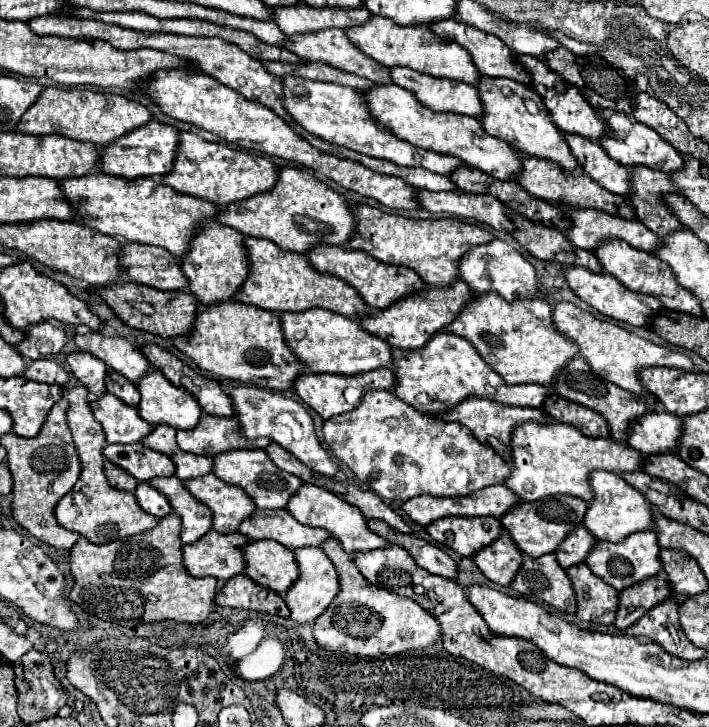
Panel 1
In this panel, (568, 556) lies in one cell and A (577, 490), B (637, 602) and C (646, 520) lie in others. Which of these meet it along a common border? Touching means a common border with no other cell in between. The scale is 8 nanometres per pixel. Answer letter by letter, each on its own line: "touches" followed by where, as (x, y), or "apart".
A: apart
B: apart
C: touches (590, 532)

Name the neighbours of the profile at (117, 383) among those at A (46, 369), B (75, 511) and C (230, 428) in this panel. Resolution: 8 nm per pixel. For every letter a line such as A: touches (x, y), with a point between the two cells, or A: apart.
A: apart
B: apart
C: apart

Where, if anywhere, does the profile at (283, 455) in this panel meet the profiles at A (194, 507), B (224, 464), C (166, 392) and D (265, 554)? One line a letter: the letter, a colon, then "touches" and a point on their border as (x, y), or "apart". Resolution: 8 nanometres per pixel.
A: apart
B: touches (281, 468)
C: apart
D: apart

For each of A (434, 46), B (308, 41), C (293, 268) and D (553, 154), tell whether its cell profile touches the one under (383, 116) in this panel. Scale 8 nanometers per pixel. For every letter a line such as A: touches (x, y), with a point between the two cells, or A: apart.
A: apart
B: touches (385, 84)
C: apart
D: touches (499, 138)

